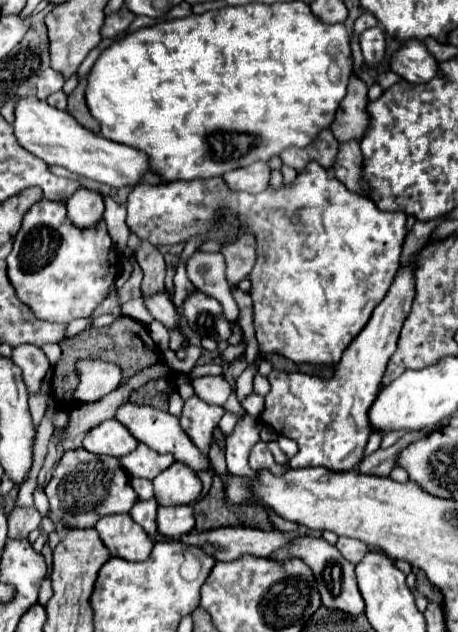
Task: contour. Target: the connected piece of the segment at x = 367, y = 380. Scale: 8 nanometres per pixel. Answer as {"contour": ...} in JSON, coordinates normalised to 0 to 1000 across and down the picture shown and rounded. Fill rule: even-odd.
{"contour":[[[900,418],[873,424],[843,472],[821,484],[803,516],[751,554],[751,566],[734,576],[721,598],[659,589],[594,585],[585,601],[594,608],[581,623],[581,639],[568,668],[590,674],[603,687],[638,693],[651,703],[651,718],[629,731],[633,741],[707,737],[721,744],[769,744],[786,734],[799,696],[808,690],[803,649],[825,627],[830,601],[843,576],[865,554],[865,538],[904,475]]]}

